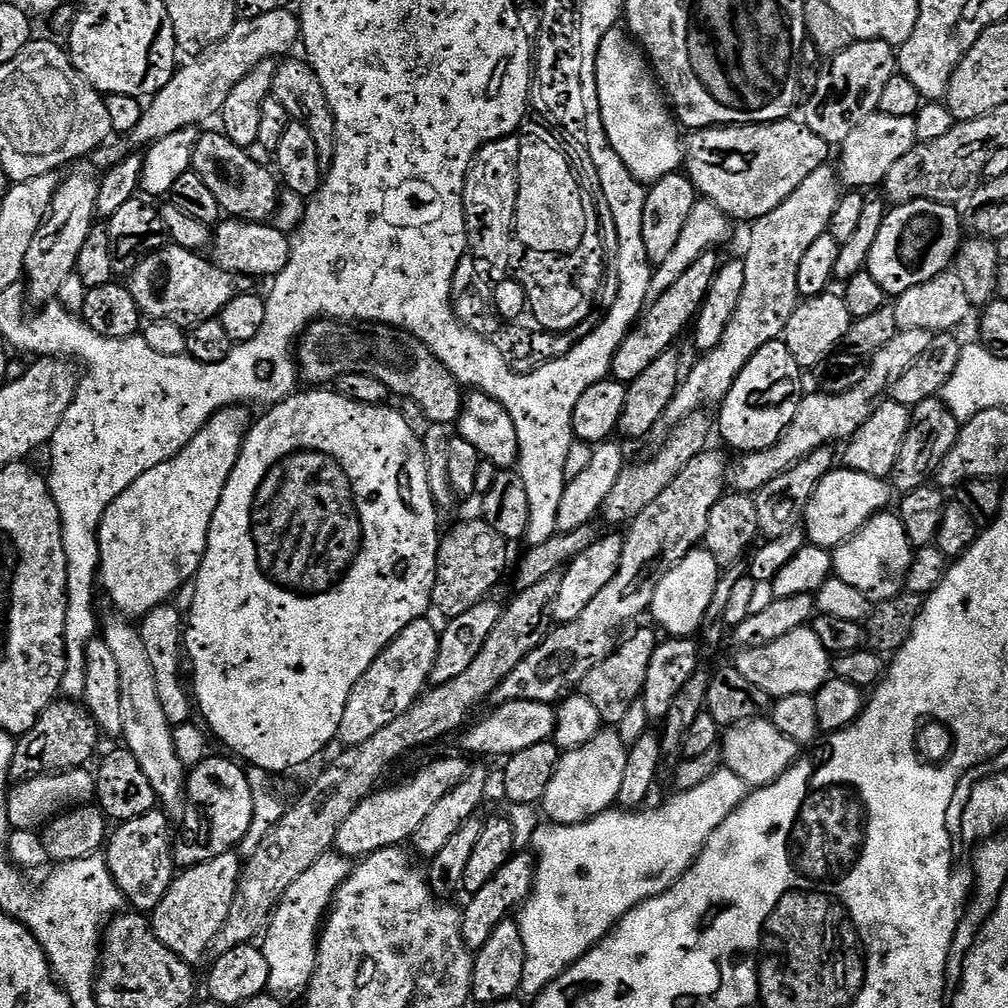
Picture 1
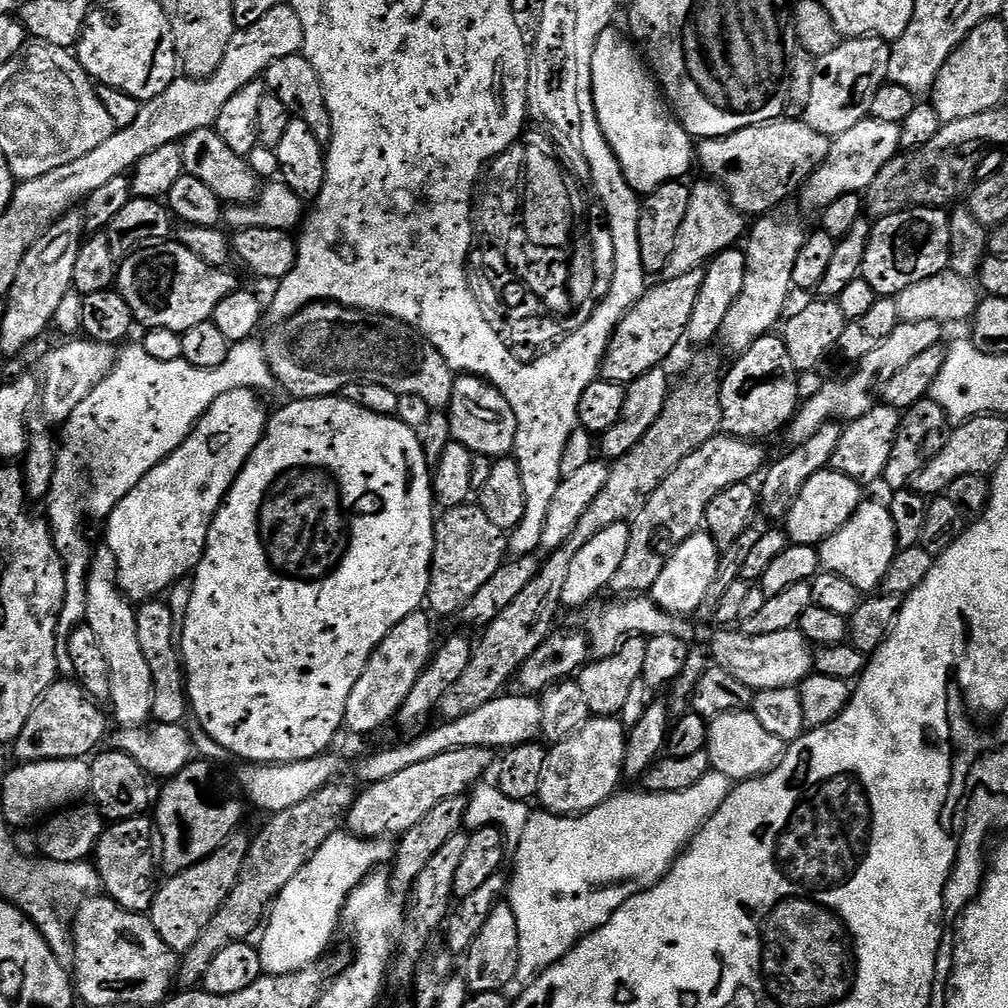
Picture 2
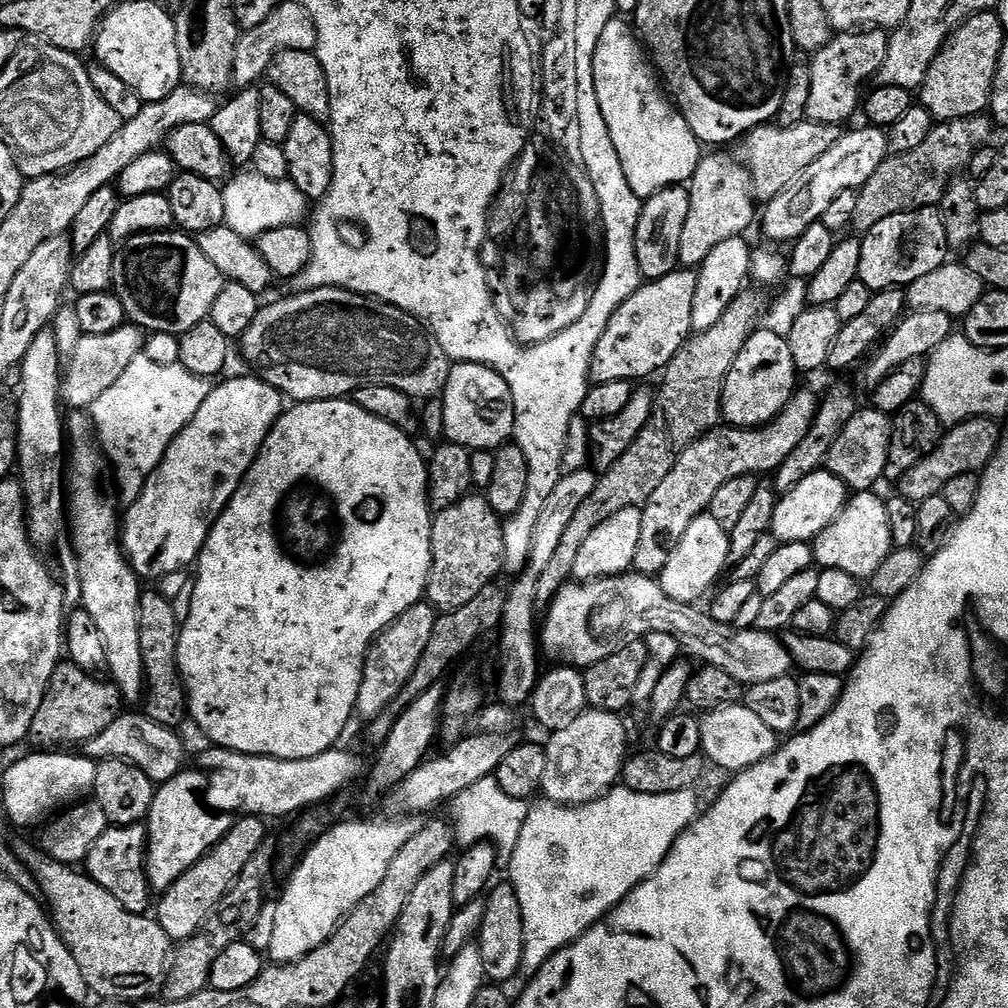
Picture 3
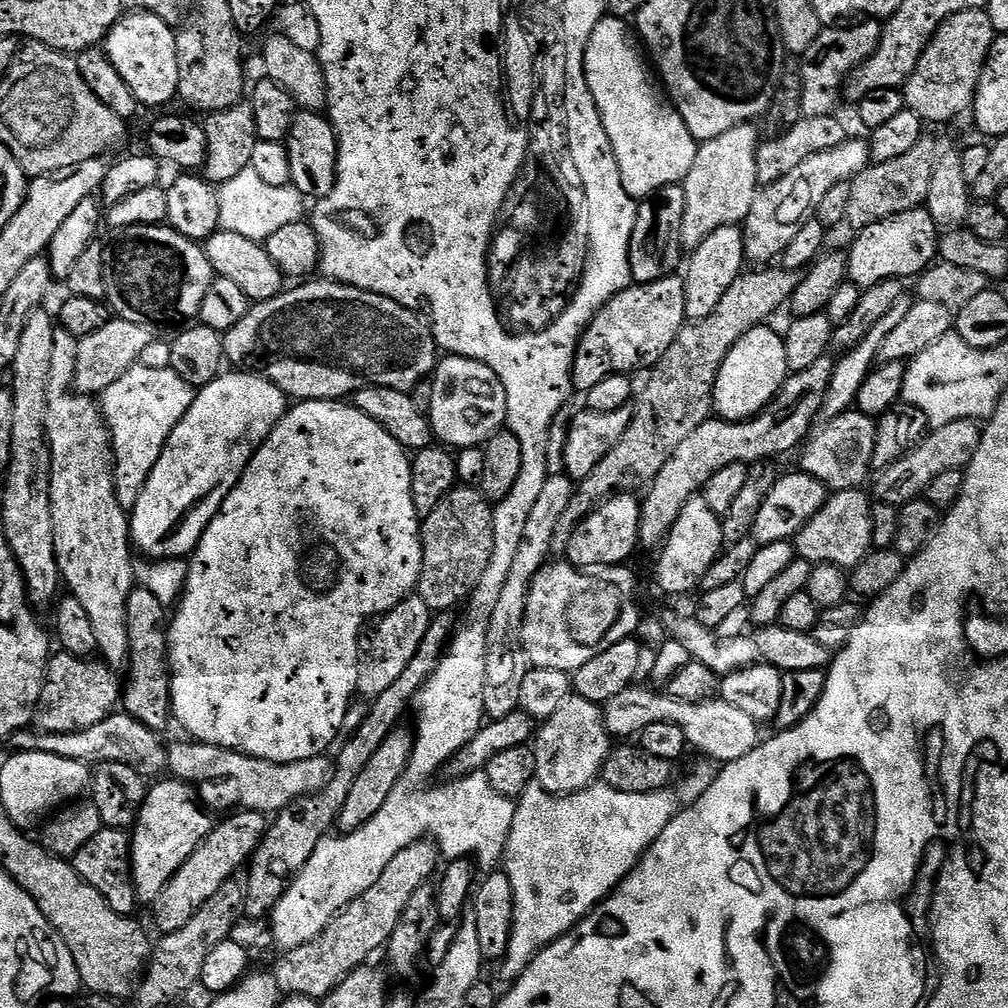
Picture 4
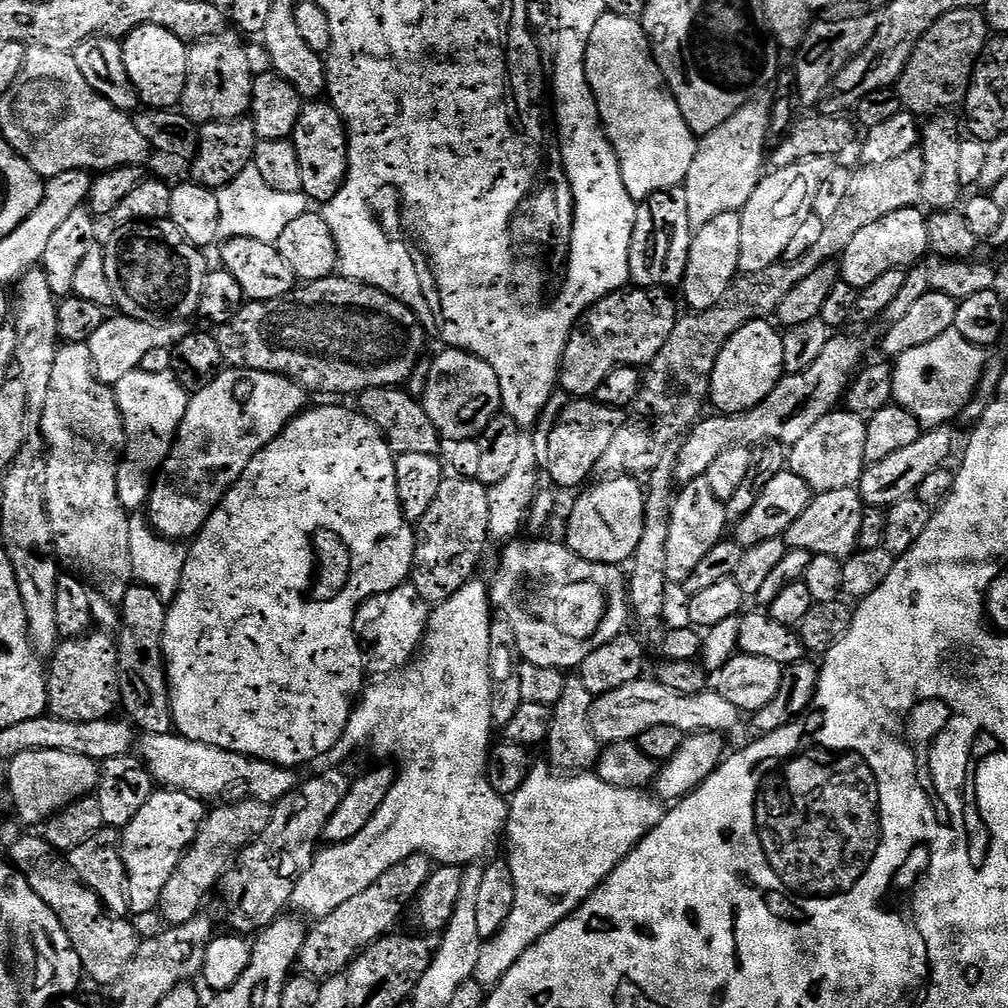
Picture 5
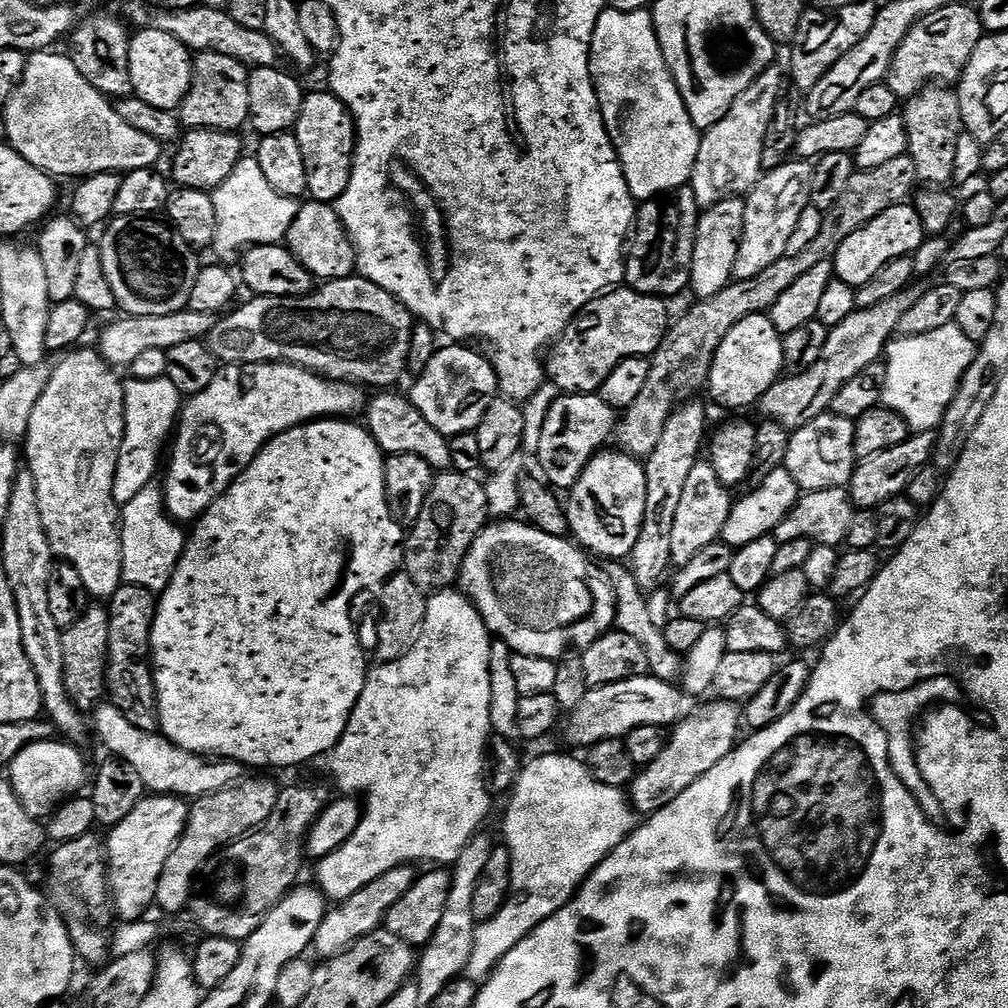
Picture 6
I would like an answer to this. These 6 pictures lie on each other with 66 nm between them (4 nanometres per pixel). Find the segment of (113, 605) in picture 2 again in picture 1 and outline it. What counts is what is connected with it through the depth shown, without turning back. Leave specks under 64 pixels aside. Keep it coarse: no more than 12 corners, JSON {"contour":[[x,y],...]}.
{"contour":[[103,625],[122,678],[123,743],[157,801],[186,804],[186,769],[137,625]]}

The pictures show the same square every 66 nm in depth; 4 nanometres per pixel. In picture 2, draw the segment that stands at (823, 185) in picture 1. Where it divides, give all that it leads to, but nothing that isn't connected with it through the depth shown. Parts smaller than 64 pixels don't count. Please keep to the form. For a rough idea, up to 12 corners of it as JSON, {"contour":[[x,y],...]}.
{"contour":[[764,214],[719,337],[732,354],[781,323],[806,228]]}

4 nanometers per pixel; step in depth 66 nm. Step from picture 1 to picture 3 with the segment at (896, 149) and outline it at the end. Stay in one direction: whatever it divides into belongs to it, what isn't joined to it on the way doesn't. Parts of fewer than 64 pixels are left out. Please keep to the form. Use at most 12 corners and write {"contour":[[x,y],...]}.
{"contour":[[845,131],[763,205],[770,239],[796,241],[842,190],[888,159],[887,131]]}

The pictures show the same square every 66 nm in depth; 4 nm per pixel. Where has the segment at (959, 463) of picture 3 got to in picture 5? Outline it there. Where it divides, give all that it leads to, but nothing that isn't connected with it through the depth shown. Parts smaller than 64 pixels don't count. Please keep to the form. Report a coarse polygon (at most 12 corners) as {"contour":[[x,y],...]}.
{"contour":[[955,427],[868,464],[858,491],[868,508],[911,497],[949,463]]}

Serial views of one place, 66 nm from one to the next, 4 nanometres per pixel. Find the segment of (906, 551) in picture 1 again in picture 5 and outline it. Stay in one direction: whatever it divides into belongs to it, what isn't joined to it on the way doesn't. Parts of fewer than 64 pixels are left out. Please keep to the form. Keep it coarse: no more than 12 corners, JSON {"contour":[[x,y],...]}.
{"contour":[[856,488],[815,493],[784,545],[843,562],[860,548]]}

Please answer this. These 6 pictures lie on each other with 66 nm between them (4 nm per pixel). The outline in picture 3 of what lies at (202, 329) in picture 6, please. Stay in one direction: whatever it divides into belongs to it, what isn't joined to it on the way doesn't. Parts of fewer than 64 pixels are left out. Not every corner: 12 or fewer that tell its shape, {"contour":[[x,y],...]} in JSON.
{"contour":[[125,326],[81,335],[67,357],[60,395],[88,410],[144,351]]}

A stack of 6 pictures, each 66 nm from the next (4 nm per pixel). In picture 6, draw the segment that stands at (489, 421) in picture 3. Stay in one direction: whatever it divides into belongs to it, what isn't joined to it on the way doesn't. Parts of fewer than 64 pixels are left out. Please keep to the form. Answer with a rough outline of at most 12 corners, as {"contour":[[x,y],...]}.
{"contour":[[472,346],[441,347],[410,399],[444,436],[475,432],[500,382]]}

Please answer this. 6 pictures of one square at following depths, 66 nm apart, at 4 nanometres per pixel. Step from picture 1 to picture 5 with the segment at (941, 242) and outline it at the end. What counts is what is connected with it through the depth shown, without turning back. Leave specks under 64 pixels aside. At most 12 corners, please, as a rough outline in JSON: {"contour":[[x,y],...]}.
{"contour":[[919,207],[870,222],[846,246],[843,283],[862,289],[930,252]]}

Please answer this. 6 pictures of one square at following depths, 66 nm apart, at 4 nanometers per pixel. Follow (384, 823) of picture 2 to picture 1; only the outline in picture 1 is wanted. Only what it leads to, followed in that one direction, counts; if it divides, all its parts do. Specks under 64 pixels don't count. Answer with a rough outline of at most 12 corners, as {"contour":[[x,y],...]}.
{"contour":[[463,755],[381,787],[338,826],[335,851],[363,858],[411,841],[468,773]]}

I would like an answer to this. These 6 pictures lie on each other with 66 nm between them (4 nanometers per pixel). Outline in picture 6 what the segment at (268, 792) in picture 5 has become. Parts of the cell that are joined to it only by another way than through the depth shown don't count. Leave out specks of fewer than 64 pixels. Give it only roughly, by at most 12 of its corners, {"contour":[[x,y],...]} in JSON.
{"contour":[[111,702],[94,736],[158,796],[195,802],[245,779],[205,758],[138,730]]}

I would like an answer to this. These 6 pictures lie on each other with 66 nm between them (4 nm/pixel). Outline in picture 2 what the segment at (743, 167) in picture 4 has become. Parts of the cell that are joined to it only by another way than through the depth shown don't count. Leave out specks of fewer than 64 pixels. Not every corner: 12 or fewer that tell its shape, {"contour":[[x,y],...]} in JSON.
{"contour":[[711,178],[693,183],[663,279],[737,247],[745,213]]}

